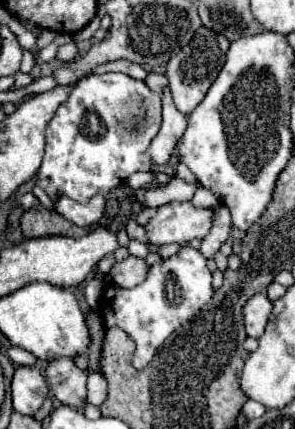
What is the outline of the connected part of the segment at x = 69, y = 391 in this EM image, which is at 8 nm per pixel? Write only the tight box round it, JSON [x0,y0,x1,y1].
[45,357,87,409]

